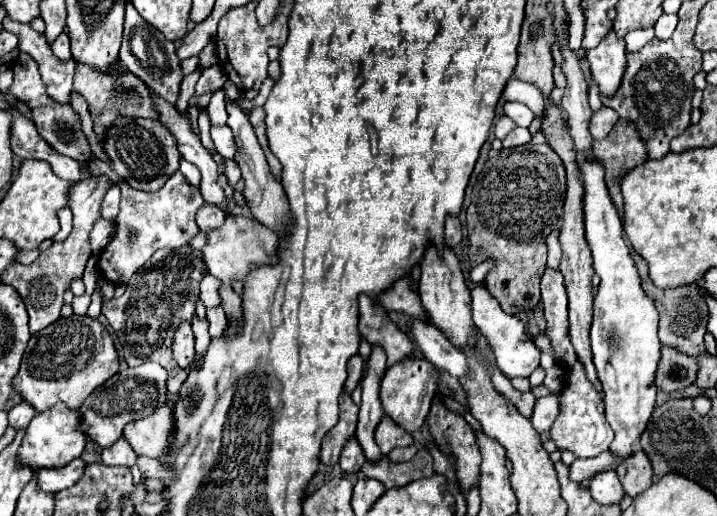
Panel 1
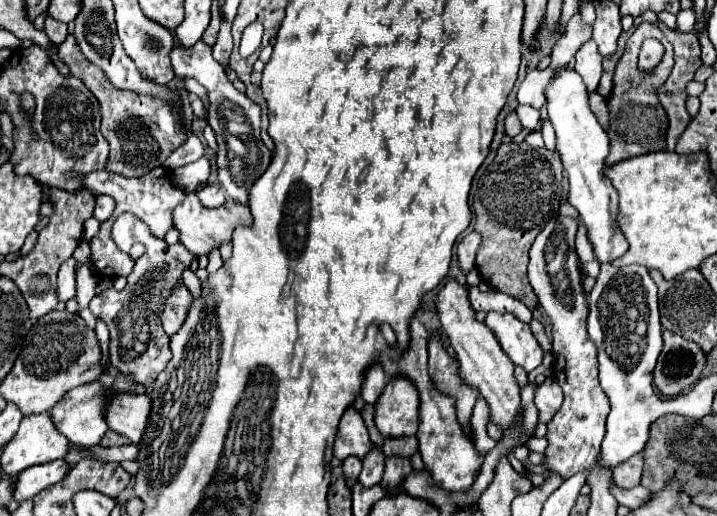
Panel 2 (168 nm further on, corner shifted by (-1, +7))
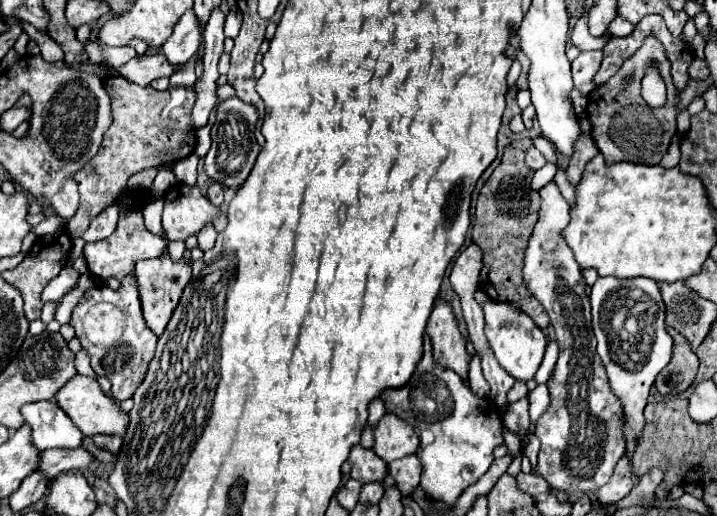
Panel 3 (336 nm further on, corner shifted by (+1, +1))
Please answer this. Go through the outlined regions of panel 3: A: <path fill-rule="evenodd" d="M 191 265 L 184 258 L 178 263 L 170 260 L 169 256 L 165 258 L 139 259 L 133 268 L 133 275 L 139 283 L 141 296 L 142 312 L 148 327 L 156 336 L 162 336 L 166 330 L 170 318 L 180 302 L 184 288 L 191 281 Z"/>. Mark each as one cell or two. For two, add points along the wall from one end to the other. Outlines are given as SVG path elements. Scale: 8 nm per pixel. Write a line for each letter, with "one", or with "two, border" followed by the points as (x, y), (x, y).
A: one

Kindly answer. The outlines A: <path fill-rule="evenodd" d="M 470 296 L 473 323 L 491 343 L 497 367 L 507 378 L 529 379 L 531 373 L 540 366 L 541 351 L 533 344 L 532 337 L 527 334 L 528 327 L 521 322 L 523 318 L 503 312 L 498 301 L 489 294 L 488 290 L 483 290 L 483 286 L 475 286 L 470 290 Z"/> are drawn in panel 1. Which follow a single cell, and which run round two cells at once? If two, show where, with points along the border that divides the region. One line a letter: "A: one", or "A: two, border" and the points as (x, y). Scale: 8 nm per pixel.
A: one

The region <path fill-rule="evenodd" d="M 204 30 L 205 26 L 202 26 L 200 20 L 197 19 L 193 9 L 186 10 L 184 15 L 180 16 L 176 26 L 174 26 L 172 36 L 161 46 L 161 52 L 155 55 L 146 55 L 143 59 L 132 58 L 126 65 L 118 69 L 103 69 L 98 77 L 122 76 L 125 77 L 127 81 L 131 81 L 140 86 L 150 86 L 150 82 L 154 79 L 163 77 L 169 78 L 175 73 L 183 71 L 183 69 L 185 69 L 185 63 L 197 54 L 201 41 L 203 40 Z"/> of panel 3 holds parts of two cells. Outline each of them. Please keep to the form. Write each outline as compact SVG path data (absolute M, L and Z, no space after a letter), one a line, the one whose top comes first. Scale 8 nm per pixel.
M193 9L186 10L174 26L172 36L161 46L161 52L172 65L182 65L197 54L205 26L197 19Z
M162 52L155 55L146 55L143 59L132 58L126 65L118 69L103 69L99 78L104 76L122 76L140 86L150 86L154 79L171 77L177 72L183 71L185 64L172 65Z

